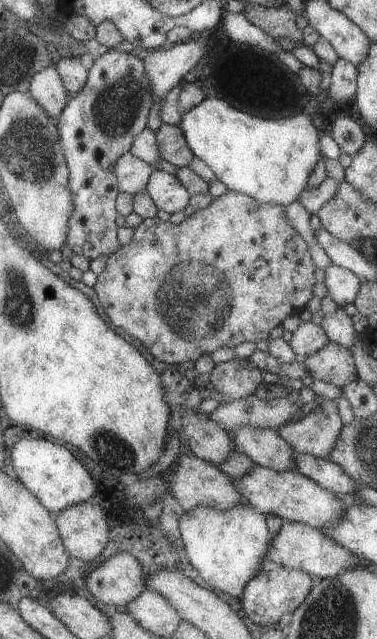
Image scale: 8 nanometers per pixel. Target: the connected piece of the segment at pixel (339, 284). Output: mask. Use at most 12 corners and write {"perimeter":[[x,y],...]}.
{"perimeter":[[329,263],[322,283],[336,306],[351,304],[360,278]]}

